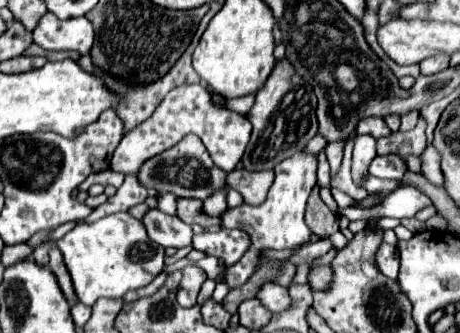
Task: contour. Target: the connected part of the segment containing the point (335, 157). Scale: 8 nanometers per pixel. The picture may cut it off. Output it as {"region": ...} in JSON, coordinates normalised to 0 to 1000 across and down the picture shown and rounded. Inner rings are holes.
{"region":[[[761,402],[748,426],[722,426],[722,432],[713,432],[713,438],[704,444],[709,474],[713,474],[713,486],[717,486],[717,511],[722,511],[722,523],[730,523],[730,511],[735,511],[735,498],[739,498],[739,486],[743,486],[748,438],[752,438],[752,426],[757,426],[765,408],[770,408],[770,402]]]}

